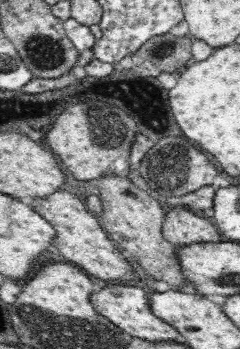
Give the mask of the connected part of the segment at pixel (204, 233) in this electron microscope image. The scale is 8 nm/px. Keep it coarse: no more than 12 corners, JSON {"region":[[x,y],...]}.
{"region":[[166,207],[162,234],[182,247],[224,240],[185,207]]}

